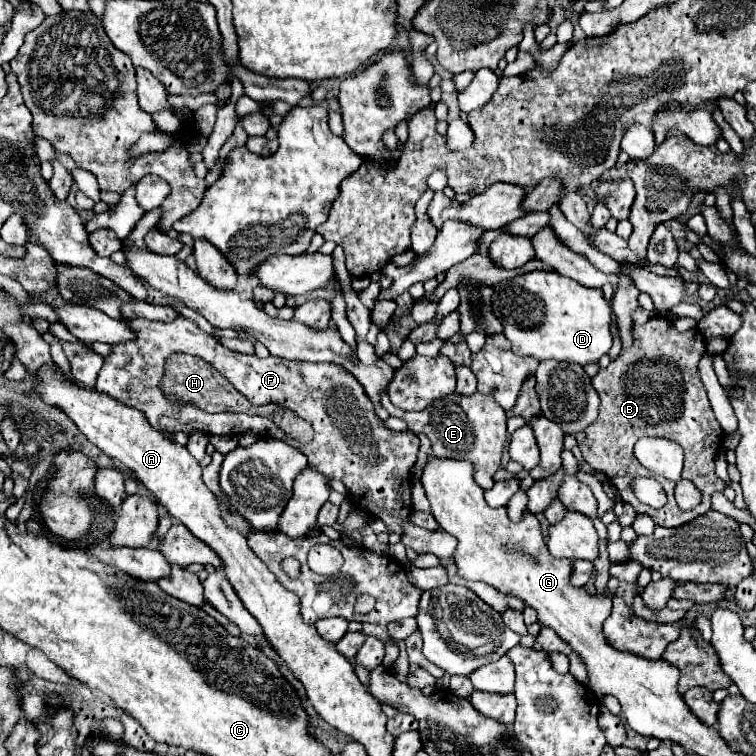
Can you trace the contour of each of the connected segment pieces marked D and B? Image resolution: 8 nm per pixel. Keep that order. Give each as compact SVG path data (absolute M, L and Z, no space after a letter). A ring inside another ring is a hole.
M531 271L527 275L519 275L495 285L493 291L493 313L503 325L505 337L513 345L515 355L529 355L539 361L555 359L555 361L575 361L579 365L597 363L601 355L611 349L611 307L603 299L601 289L589 289L579 285L577 281L563 277L555 271Z
M657 315L643 325L633 325L633 345L623 349L617 359L593 377L593 387L601 397L599 417L585 429L585 439L579 449L593 469L599 469L609 477L625 503L629 503L637 513L647 513L659 527L681 527L697 515L707 513L711 509L711 495L727 487L715 475L715 457L723 443L723 429L711 411L705 385L697 371L697 363L705 351L705 337L697 329L679 333L671 319ZM647 435L663 437L683 447L685 461L681 477L693 481L703 493L703 501L695 509L681 511L677 507L673 481L663 481L669 501L661 509L651 509L639 503L629 489L629 481L633 477L653 477L653 473L647 473L633 455L637 439Z

